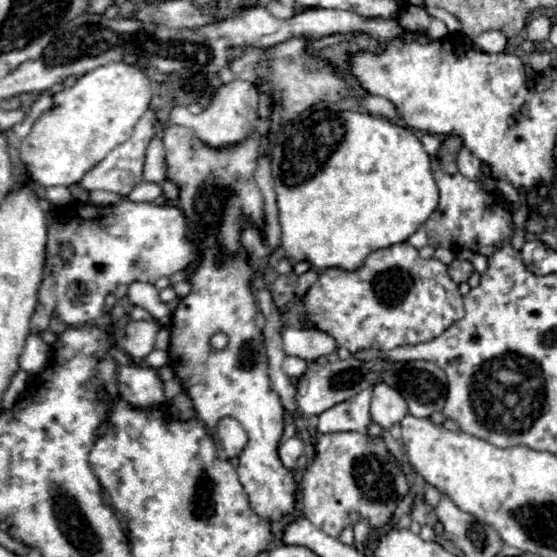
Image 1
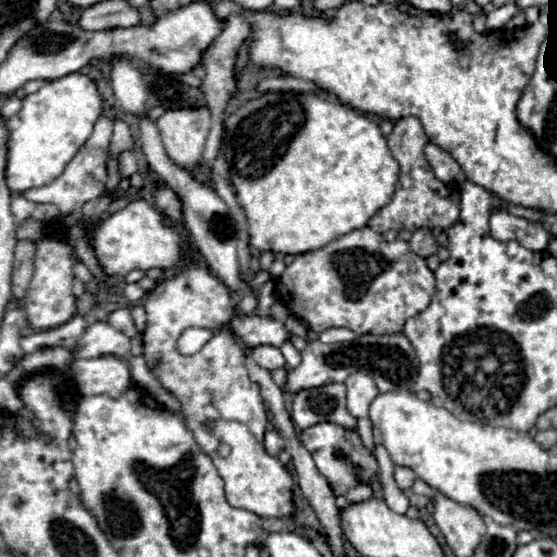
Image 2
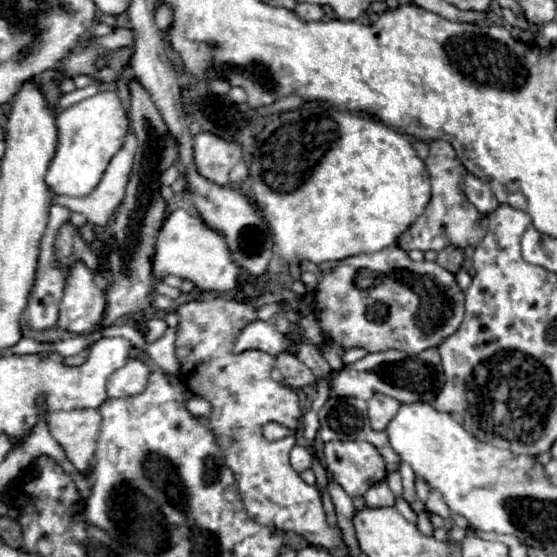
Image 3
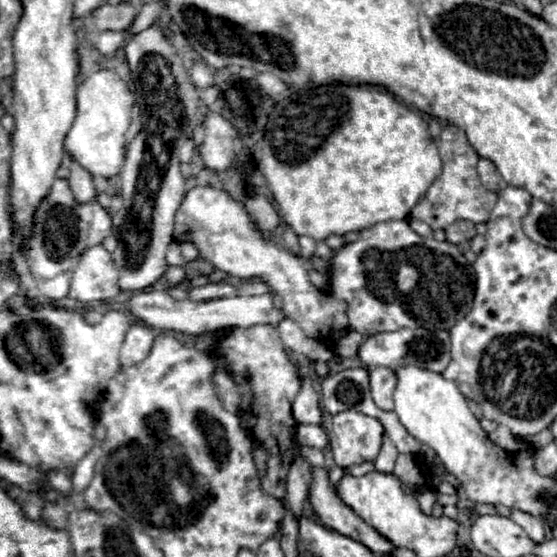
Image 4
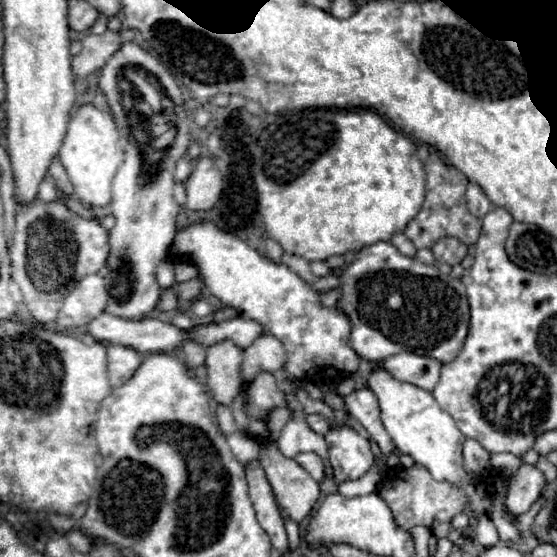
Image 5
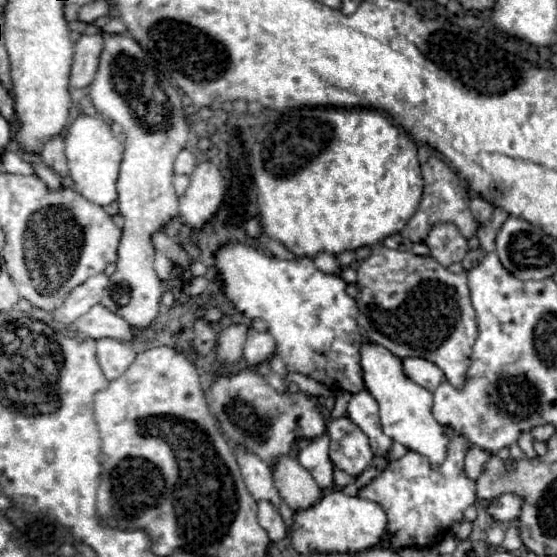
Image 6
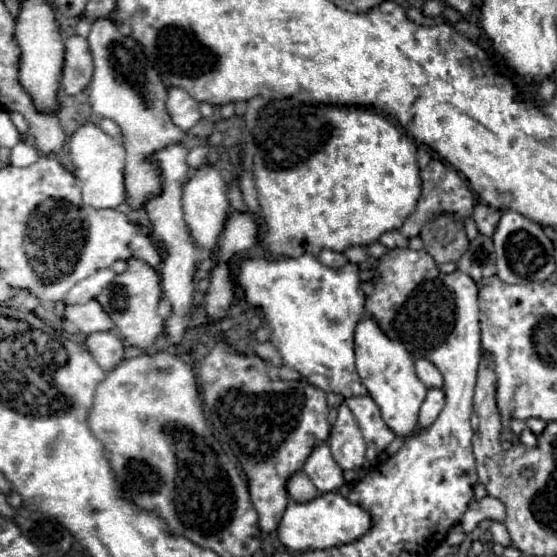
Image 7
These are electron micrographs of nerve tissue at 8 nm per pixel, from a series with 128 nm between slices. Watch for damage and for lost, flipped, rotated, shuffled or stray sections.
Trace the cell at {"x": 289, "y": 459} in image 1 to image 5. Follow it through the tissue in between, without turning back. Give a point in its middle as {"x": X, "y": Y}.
{"x": 311, "y": 463}

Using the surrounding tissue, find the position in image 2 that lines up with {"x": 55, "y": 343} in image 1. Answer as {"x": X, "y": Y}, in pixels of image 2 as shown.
{"x": 28, "y": 349}

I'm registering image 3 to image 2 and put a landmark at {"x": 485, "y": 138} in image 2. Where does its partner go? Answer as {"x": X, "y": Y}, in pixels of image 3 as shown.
{"x": 518, "y": 160}

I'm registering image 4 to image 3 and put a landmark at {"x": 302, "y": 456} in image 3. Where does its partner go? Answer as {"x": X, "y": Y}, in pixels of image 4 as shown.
{"x": 309, "y": 431}

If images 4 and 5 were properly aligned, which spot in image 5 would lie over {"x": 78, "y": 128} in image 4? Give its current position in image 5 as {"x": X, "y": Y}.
{"x": 67, "y": 156}

